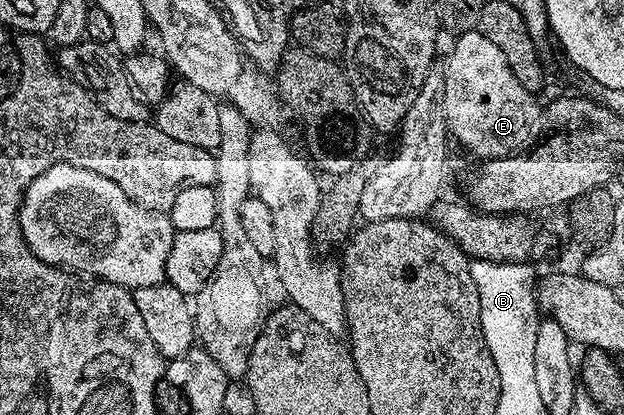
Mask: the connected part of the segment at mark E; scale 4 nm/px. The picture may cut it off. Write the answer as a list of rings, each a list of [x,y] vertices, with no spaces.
[[[477,28],[465,30],[453,40],[454,47],[442,70],[446,125],[453,141],[455,138],[464,149],[471,150],[478,160],[506,158],[527,149],[539,137],[543,125],[539,99],[512,76],[500,48]]]

